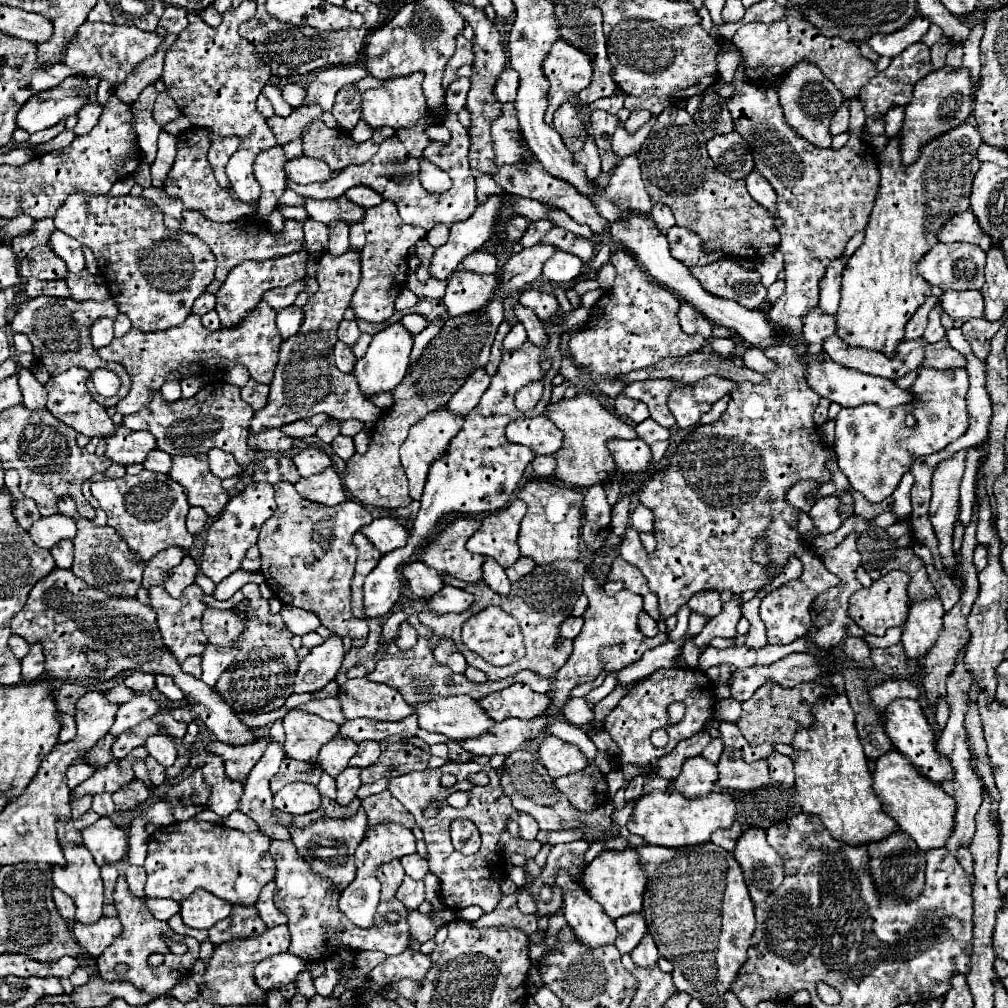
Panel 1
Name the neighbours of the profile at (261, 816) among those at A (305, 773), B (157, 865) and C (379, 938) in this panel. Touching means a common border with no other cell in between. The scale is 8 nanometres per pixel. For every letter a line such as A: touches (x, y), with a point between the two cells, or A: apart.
A: touches (274, 775)
B: touches (263, 832)
C: touches (281, 840)

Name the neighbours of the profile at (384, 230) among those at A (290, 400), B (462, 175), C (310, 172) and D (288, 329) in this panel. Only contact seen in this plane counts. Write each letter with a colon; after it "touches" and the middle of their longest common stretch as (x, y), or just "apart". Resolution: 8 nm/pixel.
A: touches (359, 279)
B: touches (402, 217)
C: apart
D: apart

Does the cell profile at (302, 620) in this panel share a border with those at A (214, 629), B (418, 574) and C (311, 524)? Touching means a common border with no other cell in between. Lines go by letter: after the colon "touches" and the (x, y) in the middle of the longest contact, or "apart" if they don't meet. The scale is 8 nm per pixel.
A: apart
B: apart
C: touches (305, 609)

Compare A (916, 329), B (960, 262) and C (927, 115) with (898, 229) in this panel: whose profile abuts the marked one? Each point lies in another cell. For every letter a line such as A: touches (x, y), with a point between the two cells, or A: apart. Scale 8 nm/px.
A: touches (912, 315)
B: touches (918, 263)
C: touches (924, 143)

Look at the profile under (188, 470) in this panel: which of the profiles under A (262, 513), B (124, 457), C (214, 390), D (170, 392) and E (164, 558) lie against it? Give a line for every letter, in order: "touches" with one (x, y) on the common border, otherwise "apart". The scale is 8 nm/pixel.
A: touches (223, 508)
B: apart
C: touches (189, 454)
D: apart
E: apart

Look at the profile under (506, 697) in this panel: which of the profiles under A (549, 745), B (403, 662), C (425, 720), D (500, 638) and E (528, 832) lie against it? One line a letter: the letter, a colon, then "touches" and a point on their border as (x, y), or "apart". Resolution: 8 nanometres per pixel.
A: apart
B: touches (510, 685)
C: touches (485, 712)
D: apart
E: apart

